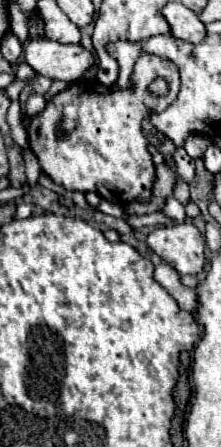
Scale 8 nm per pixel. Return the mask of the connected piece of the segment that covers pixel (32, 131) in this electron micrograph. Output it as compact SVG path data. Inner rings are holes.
M141 52L135 60L131 74L131 88L111 90L97 80L73 82L65 92L59 92L45 110L31 118L27 126L29 146L35 152L41 170L57 184L67 190L97 192L103 200L125 206L133 200L149 200L151 186L155 180L155 166L151 154L147 152L147 140L141 132L143 120L151 114L163 112L177 100L179 94L179 70L171 60L155 54ZM153 78L165 78L169 84L169 94L165 98L155 98L149 94L147 84ZM67 104L77 106L75 128L65 130L63 108Z

